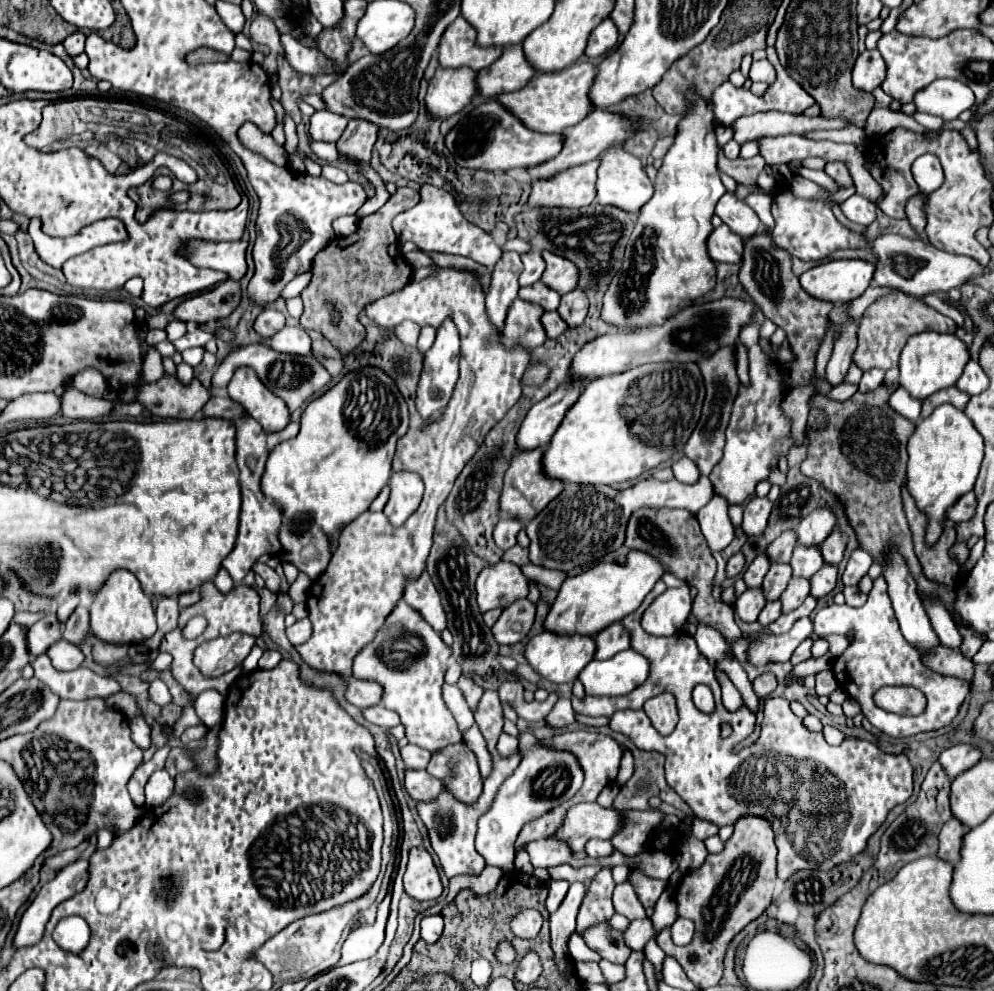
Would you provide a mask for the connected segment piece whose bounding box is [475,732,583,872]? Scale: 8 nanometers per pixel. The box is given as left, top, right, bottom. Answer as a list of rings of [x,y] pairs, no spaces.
[[[521,732],[519,748],[521,748],[521,764],[503,782],[489,812],[479,818],[479,830],[475,840],[477,852],[485,858],[485,862],[489,866],[501,868],[503,872],[509,872],[513,868],[513,858],[515,858],[513,844],[521,826],[529,818],[537,818],[547,810],[551,810],[553,806],[573,798],[583,784],[583,768],[573,752],[549,748],[541,744],[531,732]]]

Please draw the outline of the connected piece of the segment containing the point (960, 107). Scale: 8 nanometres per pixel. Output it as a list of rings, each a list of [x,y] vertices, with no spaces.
[[[943,78],[919,90],[913,102],[917,106],[917,112],[931,112],[935,116],[955,120],[963,110],[973,106],[975,94],[967,84]]]

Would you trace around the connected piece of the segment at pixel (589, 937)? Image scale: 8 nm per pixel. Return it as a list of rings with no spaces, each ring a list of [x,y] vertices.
[[[609,920],[589,926],[583,932],[583,940],[601,958],[605,958],[609,962],[615,962],[615,964],[625,964],[625,960],[631,954],[631,948],[623,940],[623,932],[621,930],[613,930]]]

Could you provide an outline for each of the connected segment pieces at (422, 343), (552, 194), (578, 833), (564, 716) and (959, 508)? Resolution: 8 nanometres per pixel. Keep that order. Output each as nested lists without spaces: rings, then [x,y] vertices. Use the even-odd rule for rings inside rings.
[[[421,328],[419,342],[417,342],[417,348],[419,348],[419,352],[421,352],[421,354],[425,354],[425,352],[431,348],[433,340],[435,340],[435,330],[431,330],[431,328]]]
[[[601,158],[563,170],[547,180],[533,184],[529,204],[531,206],[589,206],[595,198],[595,174]]]
[[[597,802],[575,804],[567,810],[567,814],[565,814],[561,826],[557,828],[557,832],[553,834],[553,838],[559,842],[565,842],[571,848],[571,852],[575,854],[575,852],[583,852],[583,846],[587,840],[591,840],[591,838],[609,840],[611,836],[617,834],[619,828],[621,828],[621,814],[615,808],[603,808]]]
[[[557,700],[553,710],[545,716],[545,724],[551,728],[565,728],[565,726],[575,722],[573,714],[575,712],[571,708],[571,700]]]
[[[973,492],[963,494],[963,496],[947,510],[947,518],[949,518],[949,520],[969,520],[971,514],[975,514],[975,494],[973,494]]]

